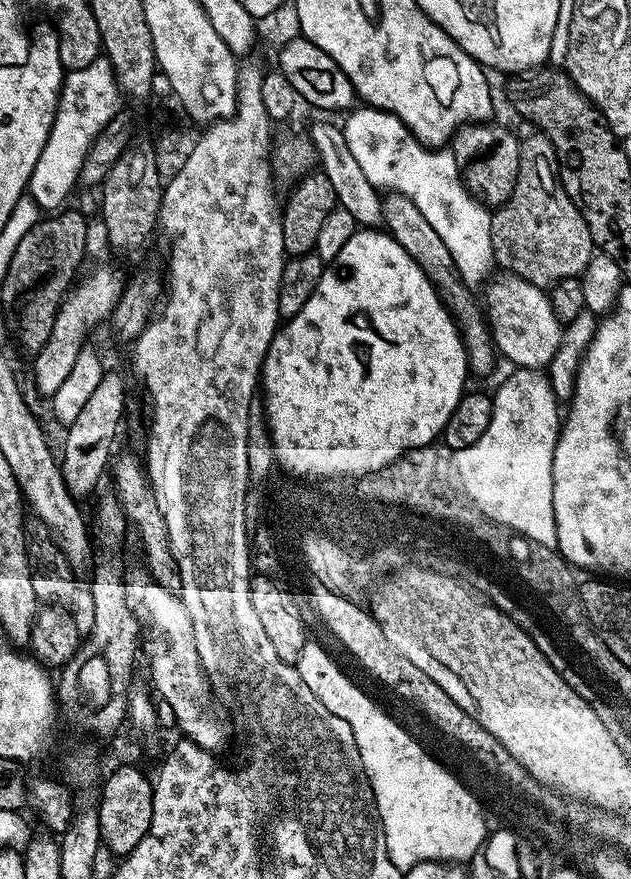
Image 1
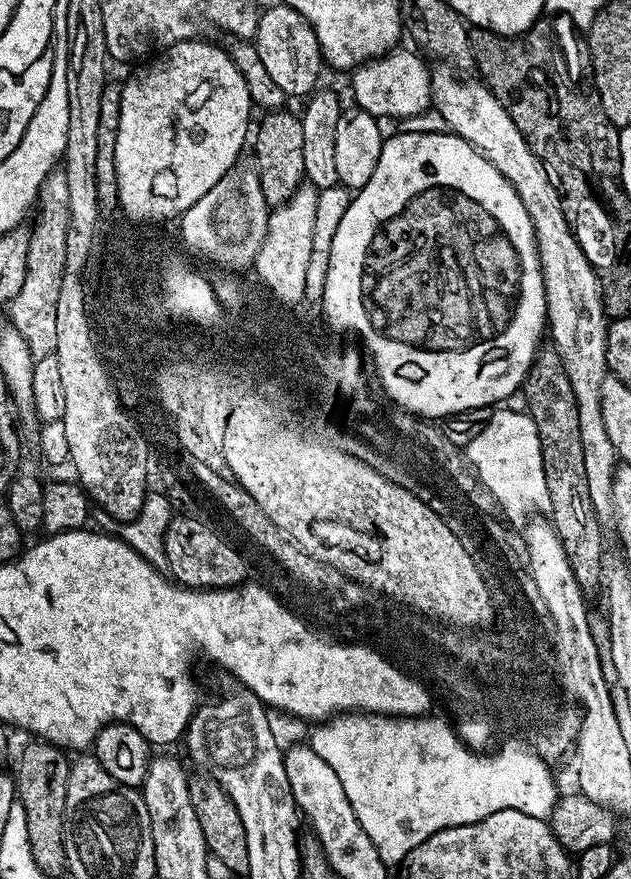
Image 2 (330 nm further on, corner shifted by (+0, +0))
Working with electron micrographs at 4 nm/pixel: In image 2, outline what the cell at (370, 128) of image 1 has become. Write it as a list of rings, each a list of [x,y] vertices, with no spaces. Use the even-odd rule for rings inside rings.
[[[393,50],[383,58],[377,58],[353,71],[352,92],[356,95],[356,100],[361,109],[369,112],[374,117],[385,118],[384,116],[416,116],[419,112],[424,112],[434,100],[434,87],[432,80],[428,77],[428,68],[412,52],[400,52]]]

